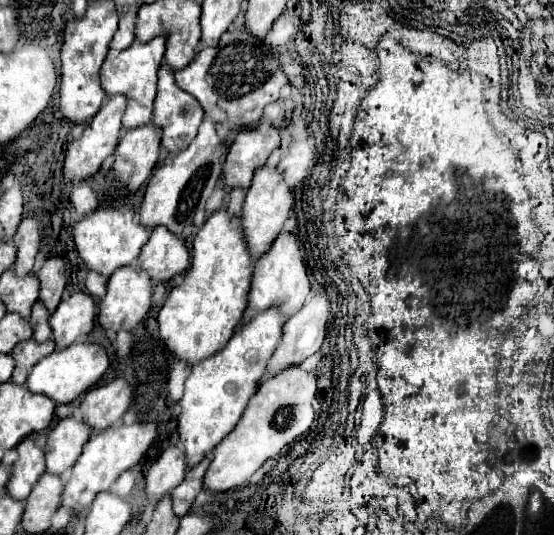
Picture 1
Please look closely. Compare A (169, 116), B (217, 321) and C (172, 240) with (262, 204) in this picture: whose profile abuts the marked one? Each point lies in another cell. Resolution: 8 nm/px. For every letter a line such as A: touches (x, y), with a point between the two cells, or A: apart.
A: apart
B: touches (245, 238)
C: apart

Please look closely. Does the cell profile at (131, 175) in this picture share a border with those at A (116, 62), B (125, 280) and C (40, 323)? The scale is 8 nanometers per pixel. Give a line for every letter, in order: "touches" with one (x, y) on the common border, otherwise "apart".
A: touches (138, 124)
B: apart
C: apart

